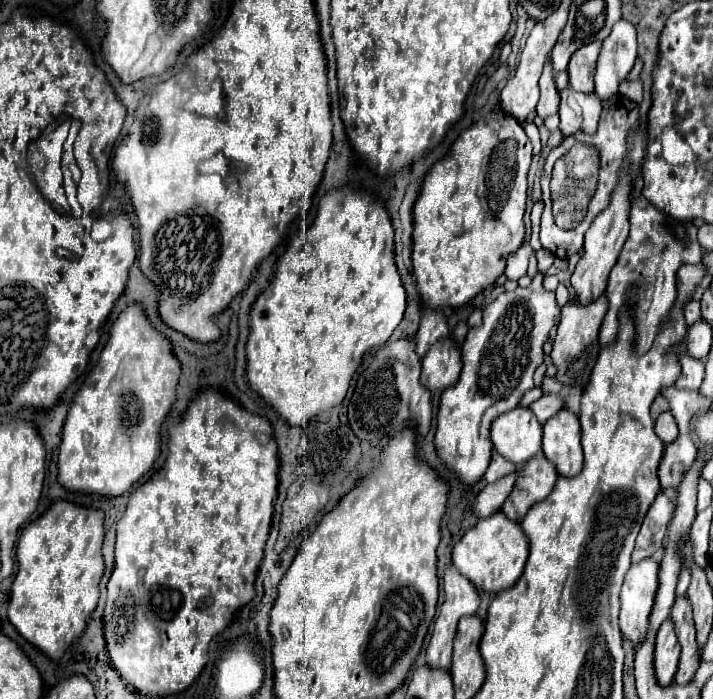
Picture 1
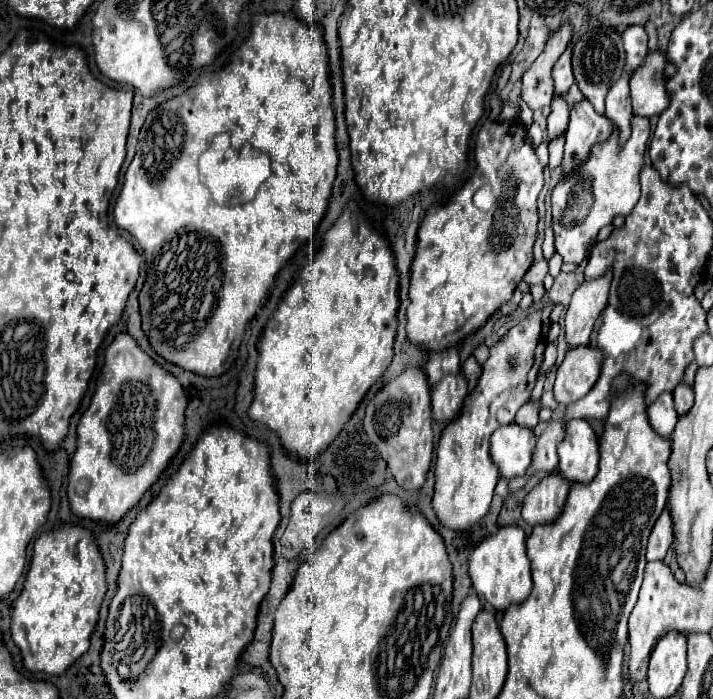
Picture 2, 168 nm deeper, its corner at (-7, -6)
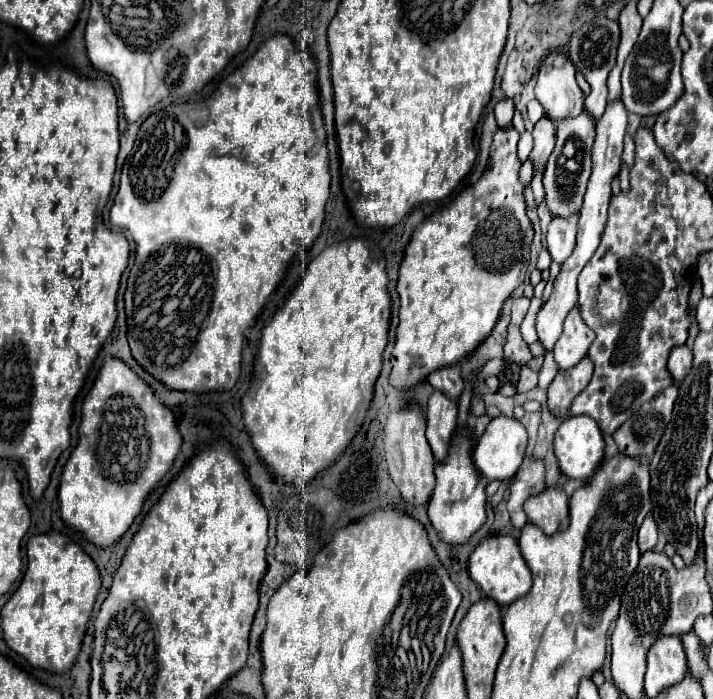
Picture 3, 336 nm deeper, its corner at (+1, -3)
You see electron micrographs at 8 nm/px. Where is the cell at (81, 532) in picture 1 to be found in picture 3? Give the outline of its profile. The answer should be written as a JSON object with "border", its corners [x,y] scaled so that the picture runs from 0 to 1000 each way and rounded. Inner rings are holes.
{"border":[[[46,765],[38,774],[38,817],[27,843],[1,874],[4,914],[46,954],[91,963],[111,928],[142,843],[142,823],[128,797],[88,765]]]}

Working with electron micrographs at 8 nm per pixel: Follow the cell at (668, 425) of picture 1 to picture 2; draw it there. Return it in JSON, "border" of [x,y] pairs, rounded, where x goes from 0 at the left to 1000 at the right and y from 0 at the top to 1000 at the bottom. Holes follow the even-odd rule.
{"border":[[[952,546],[950,555],[944,558],[944,569],[947,569],[947,584],[955,595],[955,592],[966,589],[966,584],[972,581],[972,555],[961,546]]]}

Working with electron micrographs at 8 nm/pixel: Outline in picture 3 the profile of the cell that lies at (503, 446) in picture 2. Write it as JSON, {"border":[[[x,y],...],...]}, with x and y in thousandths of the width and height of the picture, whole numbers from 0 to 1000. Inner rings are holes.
{"border":[[[694,597],[683,608],[680,619],[669,628],[666,648],[663,648],[663,662],[672,671],[672,677],[677,682],[683,682],[686,688],[708,688],[708,685],[717,685],[725,677],[728,665],[734,662],[736,642],[739,642],[736,611],[719,597]]]}

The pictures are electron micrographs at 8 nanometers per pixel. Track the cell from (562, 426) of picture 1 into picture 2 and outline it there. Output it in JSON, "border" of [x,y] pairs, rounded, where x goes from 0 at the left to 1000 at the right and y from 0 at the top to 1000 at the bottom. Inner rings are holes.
{"border":[[[798,601],[795,624],[784,632],[781,672],[798,690],[823,692],[840,667],[840,629],[823,601]]]}

